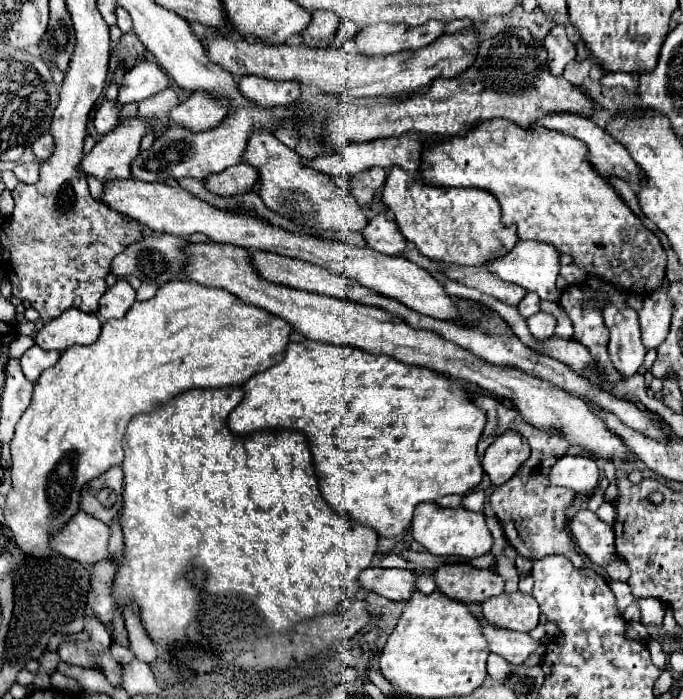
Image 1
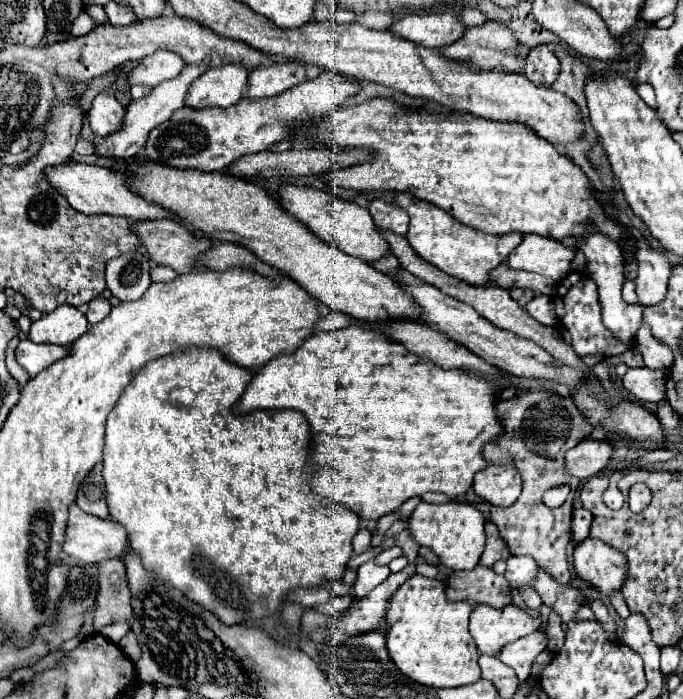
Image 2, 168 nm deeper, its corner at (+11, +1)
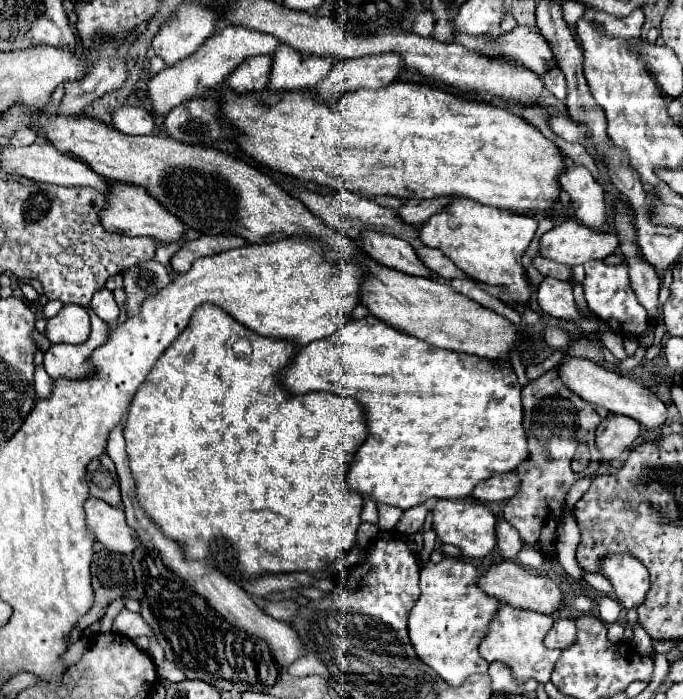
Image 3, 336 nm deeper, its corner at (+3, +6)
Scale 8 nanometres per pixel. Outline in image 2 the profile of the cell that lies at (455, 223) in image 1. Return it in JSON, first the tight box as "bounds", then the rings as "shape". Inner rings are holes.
{"bounds":[397,194,523,286],"shape":[[[397,194],[397,204],[401,208],[405,208],[411,218],[409,230],[407,230],[407,240],[413,246],[413,250],[421,258],[431,262],[433,266],[437,266],[443,272],[447,272],[467,284],[473,284],[473,286],[487,286],[491,282],[489,272],[495,266],[499,266],[507,258],[507,254],[513,248],[517,248],[523,240],[523,236],[519,232],[493,236],[493,234],[473,230],[471,226],[457,222],[445,210],[413,198],[413,194]]]}

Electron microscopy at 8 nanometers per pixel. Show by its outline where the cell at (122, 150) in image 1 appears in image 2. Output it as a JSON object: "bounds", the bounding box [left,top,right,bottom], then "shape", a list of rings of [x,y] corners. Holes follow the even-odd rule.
{"bounds":[95,62,209,158],"shape":[[[201,62],[201,64],[187,64],[181,74],[177,78],[171,78],[171,80],[165,80],[161,84],[157,84],[147,96],[139,98],[139,100],[133,100],[125,112],[125,126],[123,130],[119,130],[117,134],[111,134],[109,138],[105,138],[103,144],[95,146],[95,154],[97,156],[107,156],[107,158],[131,158],[135,154],[141,154],[147,138],[149,138],[149,132],[153,128],[157,128],[159,124],[163,124],[165,120],[171,118],[171,114],[185,106],[185,98],[187,98],[187,90],[189,86],[193,84],[193,80],[197,80],[205,70],[209,68],[209,62]]]}

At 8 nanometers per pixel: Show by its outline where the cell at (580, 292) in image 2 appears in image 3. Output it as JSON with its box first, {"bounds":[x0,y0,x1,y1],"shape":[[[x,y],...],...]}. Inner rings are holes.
{"bounds":[583,261,649,337],"shape":[[[589,261],[589,263],[585,263],[583,289],[585,289],[585,301],[587,301],[589,309],[601,321],[605,321],[617,335],[621,335],[621,337],[641,337],[647,331],[649,317],[647,317],[645,307],[637,301],[635,291],[631,289],[625,265],[607,267],[601,261]]]}

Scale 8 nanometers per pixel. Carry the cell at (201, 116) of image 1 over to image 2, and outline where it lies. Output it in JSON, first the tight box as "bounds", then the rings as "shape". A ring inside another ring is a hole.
{"bounds":[187,64,249,108],"shape":[[[223,64],[217,68],[207,68],[205,74],[199,76],[189,88],[187,106],[191,108],[207,108],[207,106],[227,108],[227,106],[237,104],[243,98],[247,86],[249,86],[249,70],[243,64]]]}

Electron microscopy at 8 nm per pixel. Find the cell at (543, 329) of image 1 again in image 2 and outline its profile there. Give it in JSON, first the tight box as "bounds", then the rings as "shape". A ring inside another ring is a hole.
{"bounds":[525,294,557,324],"shape":[[[535,294],[535,298],[525,306],[527,312],[541,324],[557,324],[557,314],[553,306],[553,298],[547,294]]]}

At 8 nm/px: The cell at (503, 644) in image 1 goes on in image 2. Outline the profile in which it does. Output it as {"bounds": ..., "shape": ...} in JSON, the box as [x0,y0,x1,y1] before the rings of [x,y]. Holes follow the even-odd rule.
{"bounds":[499,632,547,682],"shape":[[[533,632],[525,638],[519,638],[517,642],[511,642],[501,650],[499,660],[511,666],[517,672],[517,678],[525,682],[531,672],[533,660],[547,648],[547,636],[543,632]]]}

